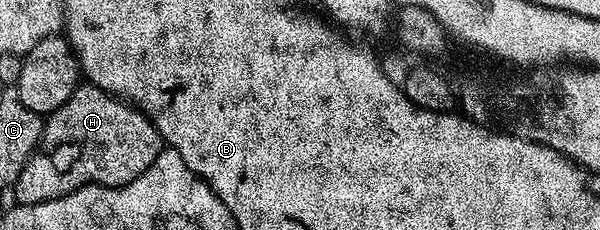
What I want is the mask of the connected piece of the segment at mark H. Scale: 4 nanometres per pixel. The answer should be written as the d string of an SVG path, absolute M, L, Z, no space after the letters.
M81 84L62 108L47 115L40 145L16 181L16 201L33 206L83 186L125 186L154 164L161 149L159 132L141 110L97 86Z

